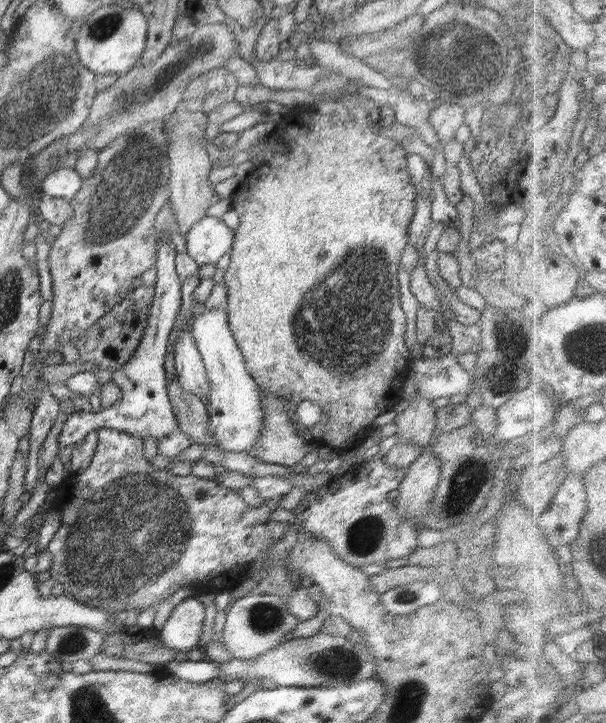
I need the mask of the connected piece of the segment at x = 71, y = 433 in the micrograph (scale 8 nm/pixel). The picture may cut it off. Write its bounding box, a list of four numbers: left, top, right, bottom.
[44,239,182,488]

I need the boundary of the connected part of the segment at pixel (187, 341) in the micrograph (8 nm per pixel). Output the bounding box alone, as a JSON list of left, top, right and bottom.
[174,326,210,398]

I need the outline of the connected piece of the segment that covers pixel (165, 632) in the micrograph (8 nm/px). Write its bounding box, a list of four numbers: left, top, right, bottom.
[159,592,204,652]

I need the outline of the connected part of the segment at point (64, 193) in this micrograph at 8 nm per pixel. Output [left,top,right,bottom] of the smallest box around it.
[37,168,83,202]

